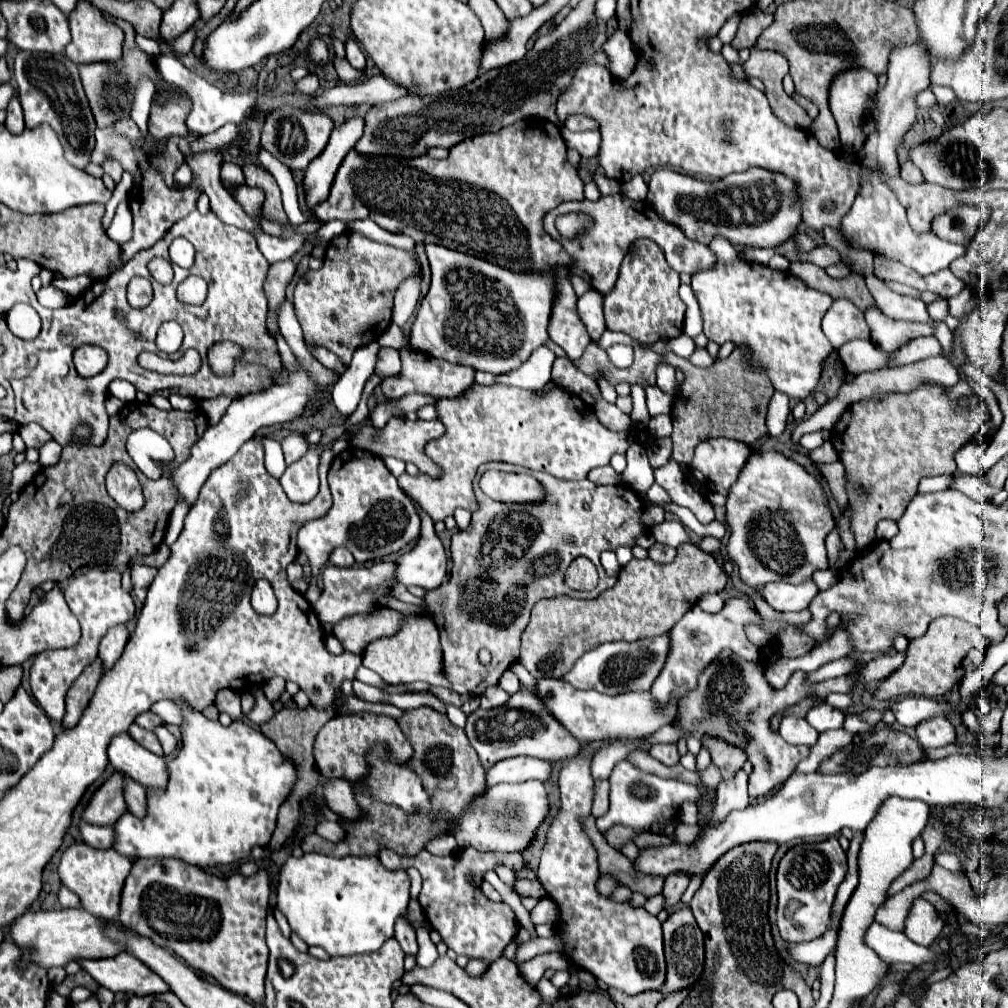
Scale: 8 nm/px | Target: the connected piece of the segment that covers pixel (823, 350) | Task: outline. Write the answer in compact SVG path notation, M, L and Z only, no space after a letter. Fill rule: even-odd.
M715 236L707 246L715 254L717 262L711 268L699 270L691 276L693 294L699 302L701 316L703 316L705 336L717 344L723 344L727 340L733 340L737 346L747 344L751 348L751 364L767 368L767 374L775 390L789 394L789 398L799 398L799 400L807 398L819 380L821 362L833 350L831 342L821 330L821 318L833 304L833 298L809 288L807 284L803 284L799 278L791 276L789 272L775 272L767 266L739 260L735 246L723 236Z

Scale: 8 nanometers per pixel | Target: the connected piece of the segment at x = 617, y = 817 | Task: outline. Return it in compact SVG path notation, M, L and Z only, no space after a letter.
M619 762L615 764L609 784L609 812L601 818L597 818L597 830L601 834L605 834L609 828L621 824L621 826L631 826L631 828L651 828L651 824L657 822L671 822L677 820L679 816L679 808L683 802L693 802L693 804L701 804L701 802L709 802L711 794L717 792L717 786L723 782L721 770L715 764L709 764L705 770L699 772L701 782L699 784L685 784L679 780L665 780L659 778L655 774L647 774L641 772L639 768L635 768L629 762Z

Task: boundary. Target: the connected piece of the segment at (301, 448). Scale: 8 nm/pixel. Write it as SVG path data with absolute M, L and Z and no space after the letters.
M289 434L287 438L281 440L281 446L283 446L283 454L285 454L287 464L297 462L309 450L307 440L303 436L299 436L299 434Z

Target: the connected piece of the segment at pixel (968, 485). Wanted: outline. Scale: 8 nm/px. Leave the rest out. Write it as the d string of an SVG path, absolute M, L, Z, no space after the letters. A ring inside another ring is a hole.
M971 474L953 476L951 488L957 488L957 490L969 494L977 502L989 502L995 496L995 492L997 492L997 490L993 490L993 488L987 486L987 482L985 482L983 476L971 476Z

